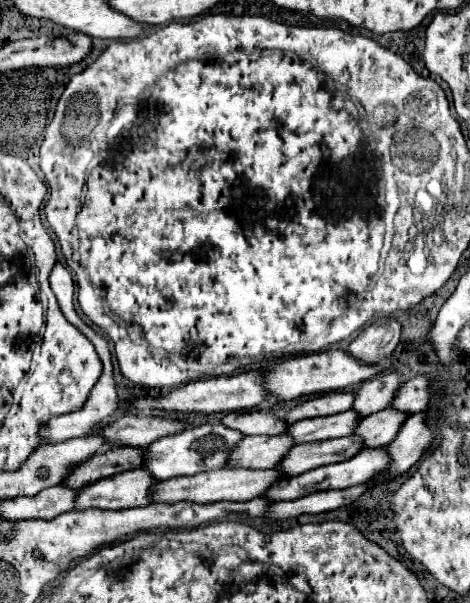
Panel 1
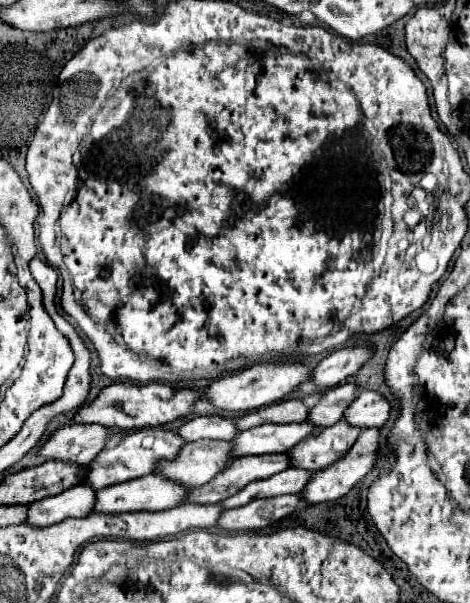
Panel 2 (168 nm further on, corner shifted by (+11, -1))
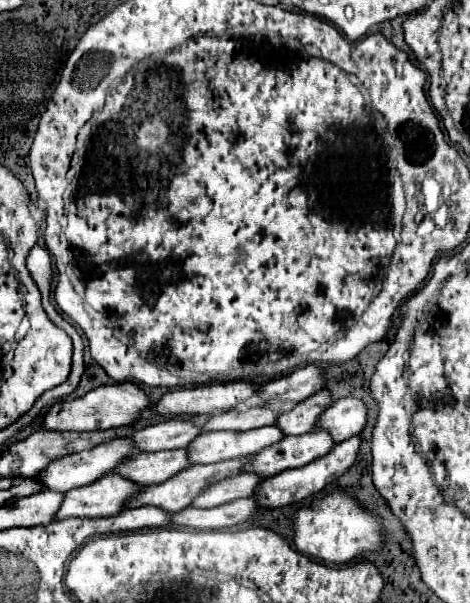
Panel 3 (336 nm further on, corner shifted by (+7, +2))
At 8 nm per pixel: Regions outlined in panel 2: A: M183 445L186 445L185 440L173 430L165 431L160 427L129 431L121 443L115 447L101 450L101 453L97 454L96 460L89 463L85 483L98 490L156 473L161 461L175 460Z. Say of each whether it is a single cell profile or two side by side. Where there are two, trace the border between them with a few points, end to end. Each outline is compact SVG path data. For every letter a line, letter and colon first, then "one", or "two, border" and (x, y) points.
A: one

